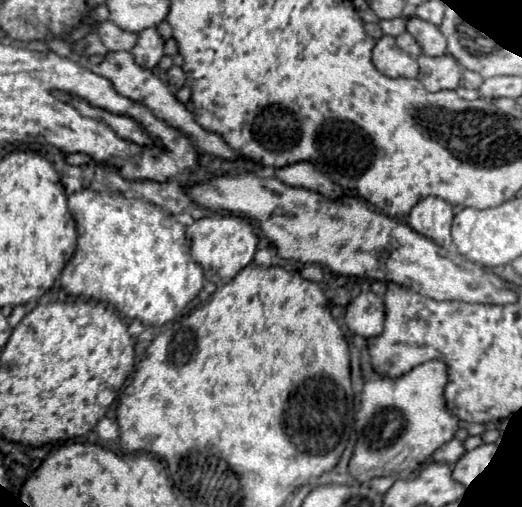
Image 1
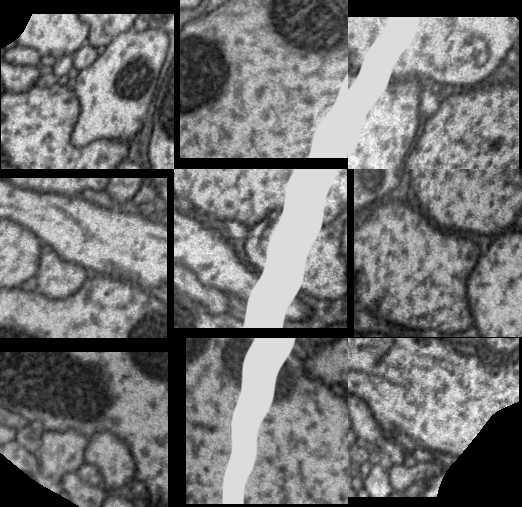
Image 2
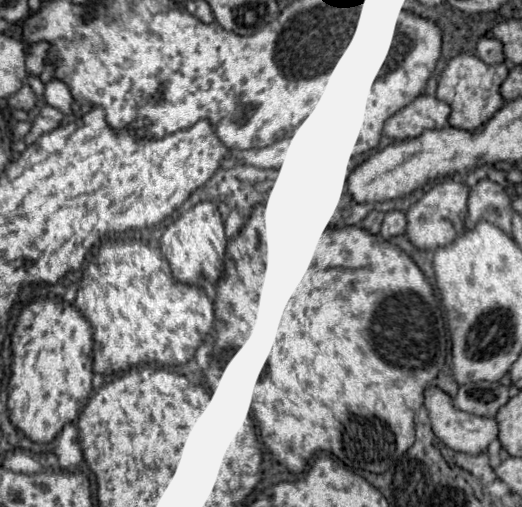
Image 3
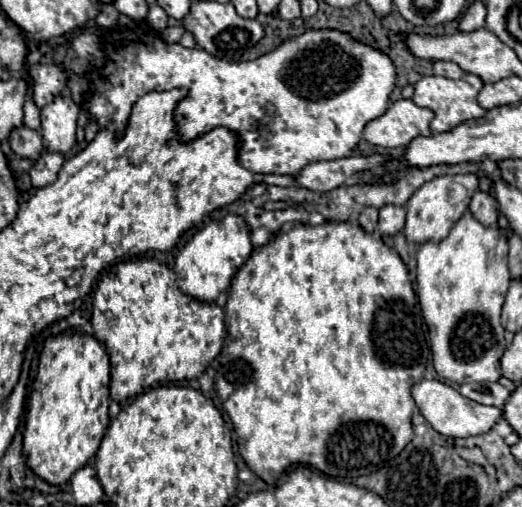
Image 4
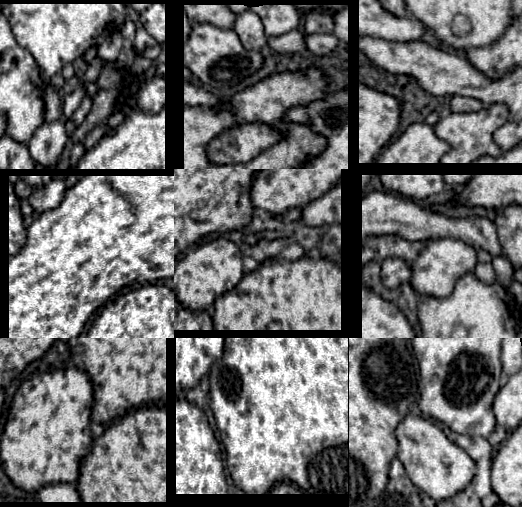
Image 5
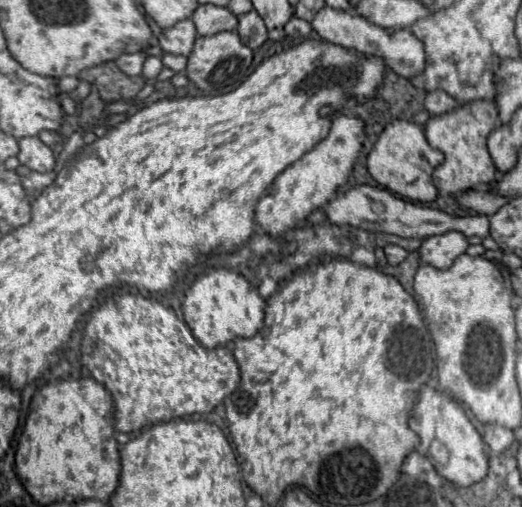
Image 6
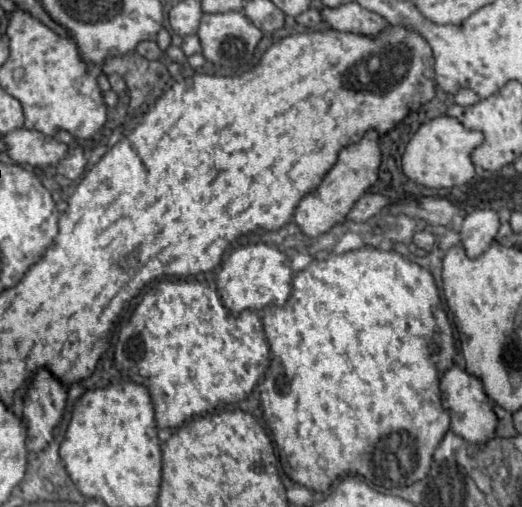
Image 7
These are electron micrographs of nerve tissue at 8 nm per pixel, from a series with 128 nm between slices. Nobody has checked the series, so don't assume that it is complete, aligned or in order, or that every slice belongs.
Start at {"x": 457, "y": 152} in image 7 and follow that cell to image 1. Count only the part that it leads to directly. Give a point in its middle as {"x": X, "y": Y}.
{"x": 432, "y": 218}

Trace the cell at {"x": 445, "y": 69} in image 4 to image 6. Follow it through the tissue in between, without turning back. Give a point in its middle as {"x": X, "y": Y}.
{"x": 435, "y": 103}

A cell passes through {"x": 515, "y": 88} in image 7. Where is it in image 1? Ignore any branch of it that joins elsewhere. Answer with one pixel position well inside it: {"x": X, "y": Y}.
{"x": 489, "y": 238}

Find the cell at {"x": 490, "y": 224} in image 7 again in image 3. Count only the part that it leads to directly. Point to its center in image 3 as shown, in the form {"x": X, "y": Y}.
{"x": 442, "y": 212}

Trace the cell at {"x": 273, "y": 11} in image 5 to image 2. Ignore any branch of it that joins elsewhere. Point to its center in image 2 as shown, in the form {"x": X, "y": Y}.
{"x": 63, "y": 451}

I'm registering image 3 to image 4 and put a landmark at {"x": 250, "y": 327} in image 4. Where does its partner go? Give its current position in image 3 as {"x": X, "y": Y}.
{"x": 239, "y": 314}

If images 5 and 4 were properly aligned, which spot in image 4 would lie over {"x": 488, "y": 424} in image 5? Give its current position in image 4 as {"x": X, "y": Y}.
{"x": 500, "y": 374}

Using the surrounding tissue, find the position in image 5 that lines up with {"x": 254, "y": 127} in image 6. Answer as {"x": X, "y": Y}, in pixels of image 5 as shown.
{"x": 265, "y": 132}

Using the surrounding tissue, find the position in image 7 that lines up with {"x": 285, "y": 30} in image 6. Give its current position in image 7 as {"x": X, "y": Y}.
{"x": 312, "y": 20}

